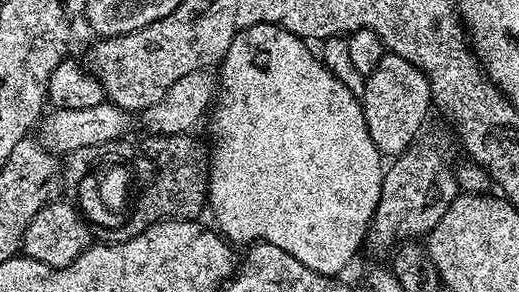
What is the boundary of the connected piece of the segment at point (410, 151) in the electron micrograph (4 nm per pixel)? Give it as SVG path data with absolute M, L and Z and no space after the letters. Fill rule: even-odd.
M415 142L390 161L383 174L381 198L365 237L366 247L375 252L390 253L397 242L426 237L441 222L456 196L460 195L452 165L447 165L443 152L431 144Z

